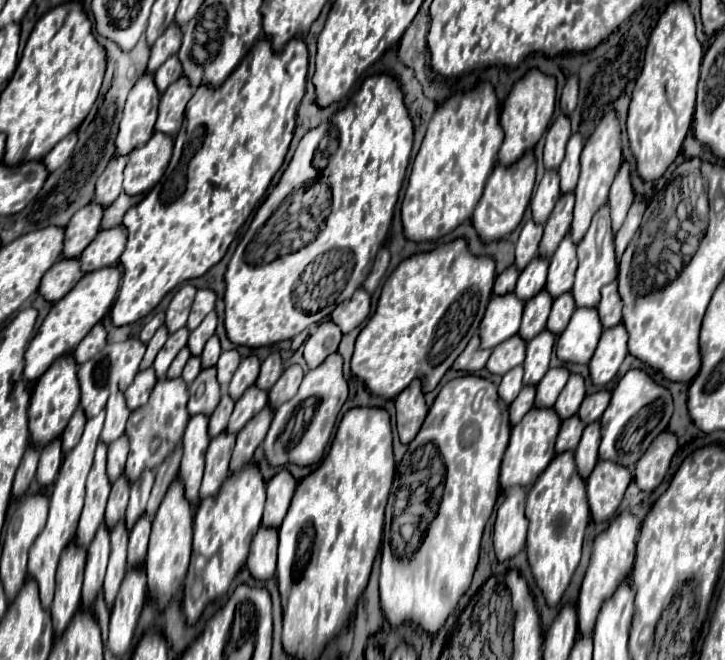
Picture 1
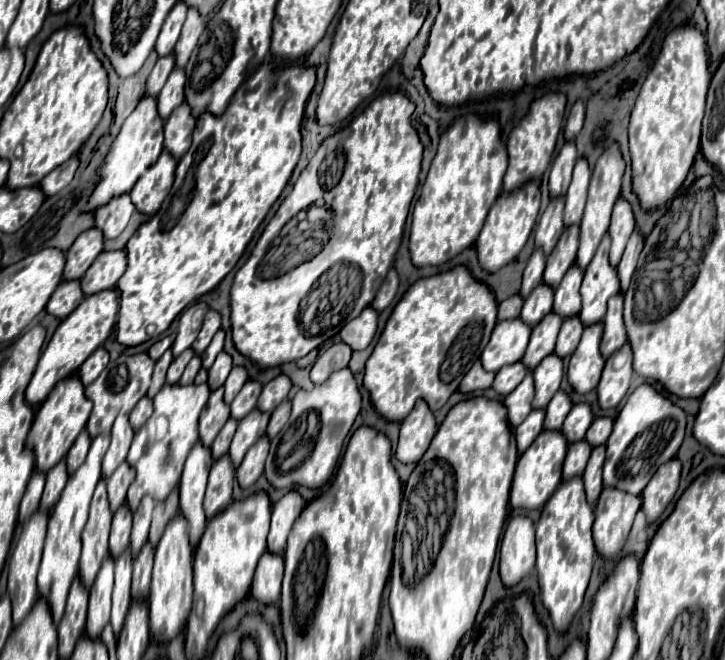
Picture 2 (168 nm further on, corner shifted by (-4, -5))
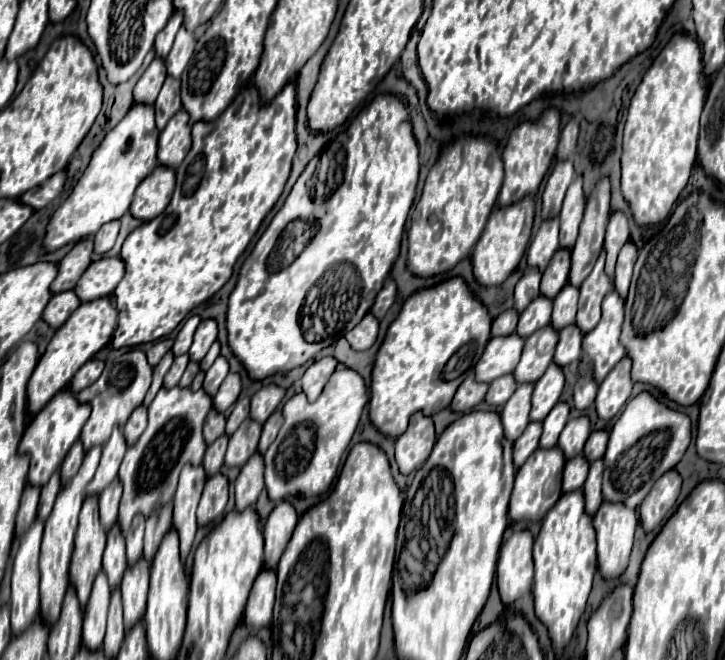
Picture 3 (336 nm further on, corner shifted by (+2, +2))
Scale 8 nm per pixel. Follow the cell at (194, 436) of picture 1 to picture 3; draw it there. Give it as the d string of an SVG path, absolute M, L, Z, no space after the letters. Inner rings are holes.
M186 464L180 472L180 482L174 494L174 528L180 534L180 556L186 560L196 536L196 506L206 482L202 466Z

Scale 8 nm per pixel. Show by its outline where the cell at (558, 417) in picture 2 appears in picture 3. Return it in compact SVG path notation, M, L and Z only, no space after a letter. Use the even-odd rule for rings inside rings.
M558 402L550 410L550 414L544 418L544 430L542 430L542 436L540 436L540 446L542 448L556 446L558 436L560 436L562 428L564 428L564 424L568 420L568 412L570 412L568 404L566 402Z

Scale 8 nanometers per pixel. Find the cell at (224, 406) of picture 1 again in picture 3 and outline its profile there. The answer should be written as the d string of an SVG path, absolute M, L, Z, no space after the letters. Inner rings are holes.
M220 436L218 440L214 440L208 448L206 448L206 454L204 454L204 470L208 476L214 476L220 472L222 464L224 464L224 452L226 452L226 446L228 446L228 436Z

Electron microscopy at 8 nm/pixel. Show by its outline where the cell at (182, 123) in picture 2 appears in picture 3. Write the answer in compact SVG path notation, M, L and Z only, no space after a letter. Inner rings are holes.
M180 110L176 112L166 128L160 134L158 142L158 160L164 166L178 168L178 164L184 160L186 152L190 150L190 126L188 126L188 112Z

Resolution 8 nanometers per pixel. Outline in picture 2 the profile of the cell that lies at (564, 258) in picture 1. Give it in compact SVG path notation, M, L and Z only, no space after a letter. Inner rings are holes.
M572 265L568 273L564 275L562 283L554 291L554 313L562 319L568 319L568 315L580 313L580 283L584 273L578 269L578 265Z

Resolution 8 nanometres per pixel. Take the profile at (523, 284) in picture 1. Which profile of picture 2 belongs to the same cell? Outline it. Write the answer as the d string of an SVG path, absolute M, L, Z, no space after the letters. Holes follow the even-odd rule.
M544 283L538 285L530 293L530 297L524 301L520 319L524 323L528 323L530 327L536 327L536 323L540 323L540 319L544 319L544 315L552 313L552 295L554 295L552 287L544 285Z

